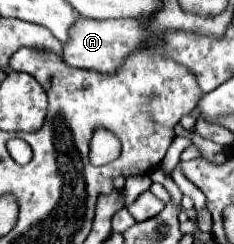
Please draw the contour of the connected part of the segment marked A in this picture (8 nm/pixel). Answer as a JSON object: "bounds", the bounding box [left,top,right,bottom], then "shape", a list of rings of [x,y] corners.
{"bounds":[62,17,144,73],"shape":[[[80,17],[72,29],[70,37],[62,47],[62,57],[72,67],[84,67],[84,69],[96,69],[102,73],[112,73],[128,53],[138,49],[144,41],[144,29],[142,23],[136,19],[84,19]]]}

